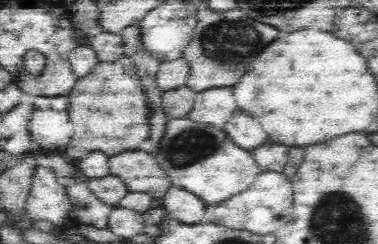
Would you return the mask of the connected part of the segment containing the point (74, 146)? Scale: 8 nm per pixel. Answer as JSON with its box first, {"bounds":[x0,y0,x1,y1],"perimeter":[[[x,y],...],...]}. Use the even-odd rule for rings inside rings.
{"bounds":[65,55,149,162],"perimeter":[[[121,55],[113,62],[98,62],[93,72],[77,79],[68,94],[69,122],[73,124],[73,136],[65,148],[65,156],[77,162],[89,152],[103,152],[115,156],[117,152],[137,150],[137,146],[149,136],[147,104],[139,92],[139,80],[134,72],[133,60]]]}

